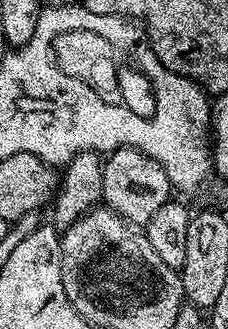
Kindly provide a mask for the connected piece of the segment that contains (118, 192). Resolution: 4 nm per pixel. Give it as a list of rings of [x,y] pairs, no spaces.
[[[122,148],[115,150],[103,163],[102,204],[114,211],[132,227],[146,227],[149,219],[166,201],[172,200],[173,186],[165,167],[139,149]]]

